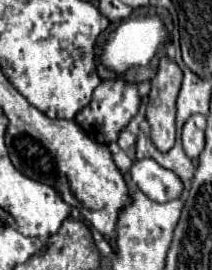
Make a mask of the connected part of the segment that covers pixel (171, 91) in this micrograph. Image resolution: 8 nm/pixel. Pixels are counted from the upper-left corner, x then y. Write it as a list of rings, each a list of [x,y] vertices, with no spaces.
[[[163,56],[159,60],[157,74],[151,80],[151,92],[149,92],[149,102],[147,102],[147,120],[151,126],[149,136],[161,152],[171,150],[175,144],[175,100],[177,100],[177,94],[181,88],[181,80],[183,80],[183,72],[177,66],[177,62],[171,62],[167,56]]]

